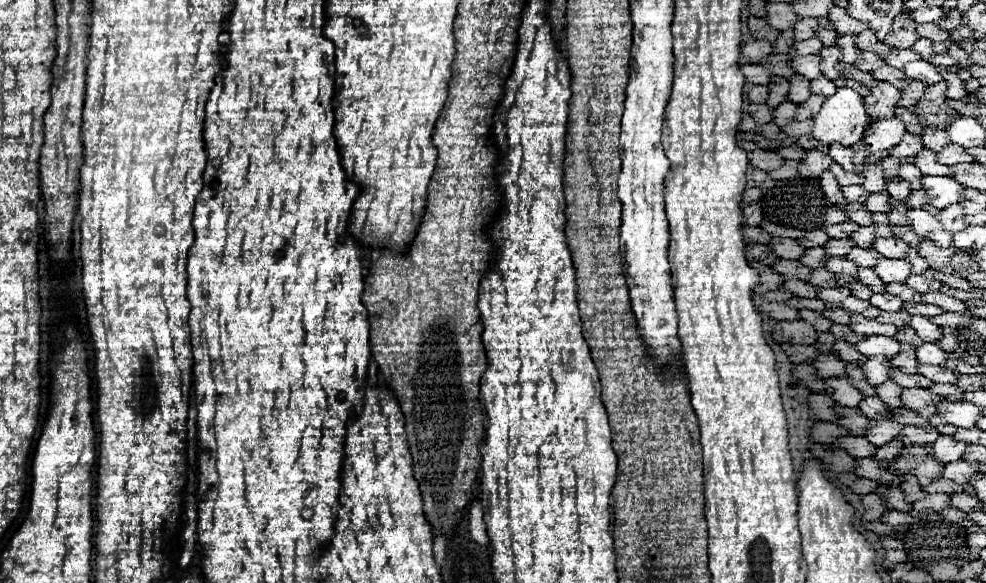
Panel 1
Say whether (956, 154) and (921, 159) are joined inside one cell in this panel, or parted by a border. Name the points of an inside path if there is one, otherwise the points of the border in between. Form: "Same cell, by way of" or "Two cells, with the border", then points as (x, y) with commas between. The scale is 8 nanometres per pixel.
Two cells, with the border (937, 153), (939, 161), (941, 161), (942, 164), (953, 166)

